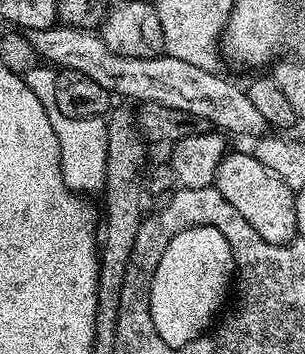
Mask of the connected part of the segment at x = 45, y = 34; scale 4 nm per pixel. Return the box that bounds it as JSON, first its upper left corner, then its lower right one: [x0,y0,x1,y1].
[21,26,267,137]

